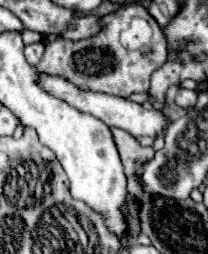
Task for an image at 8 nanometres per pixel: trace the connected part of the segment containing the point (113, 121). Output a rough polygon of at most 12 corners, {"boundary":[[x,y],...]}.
{"boundary":[[38,73],[46,93],[134,137],[158,137],[170,121],[122,97],[82,91]]}

